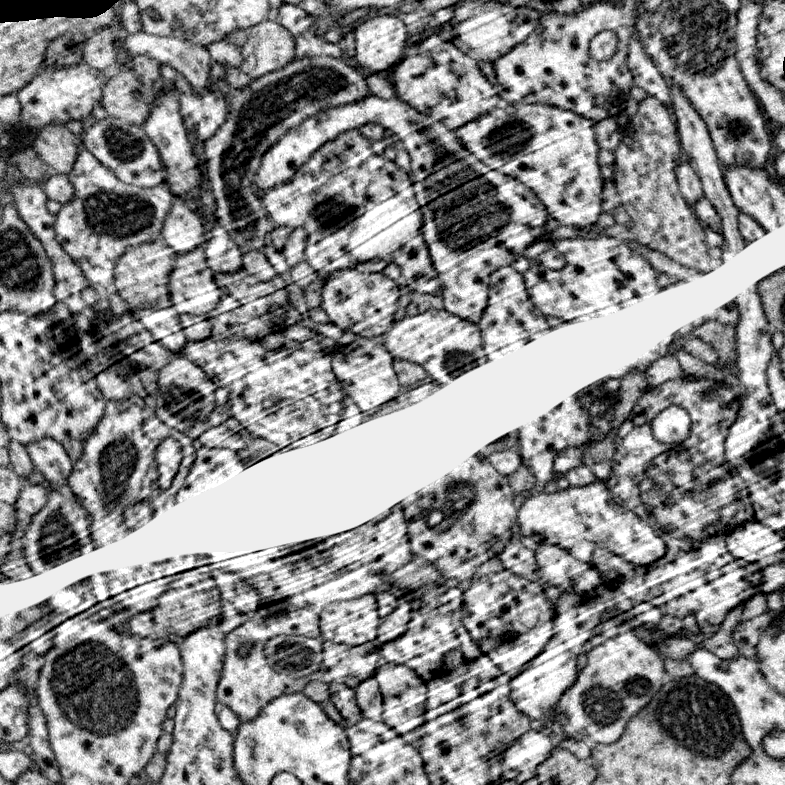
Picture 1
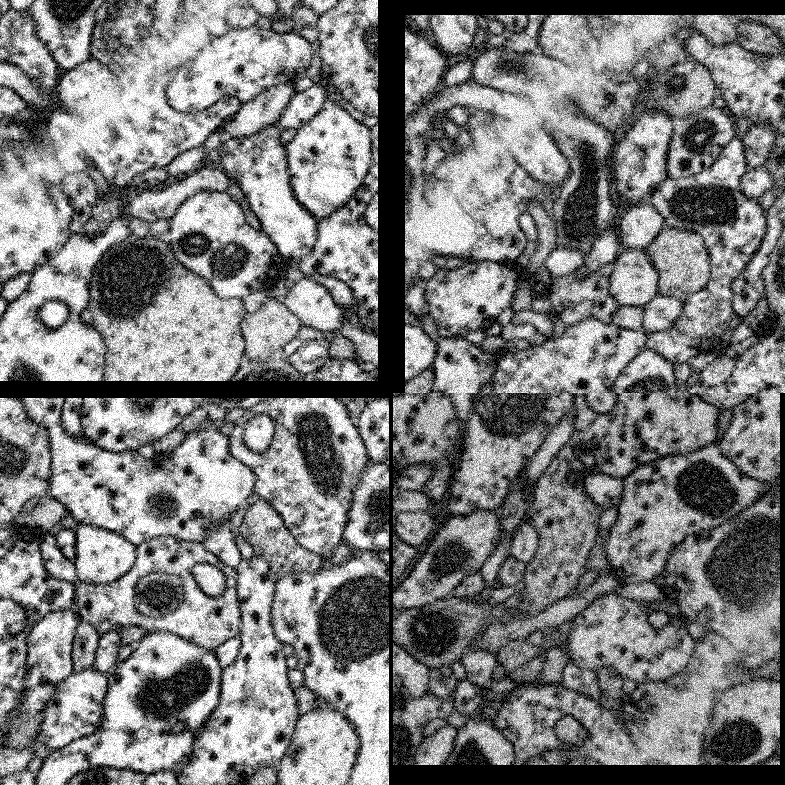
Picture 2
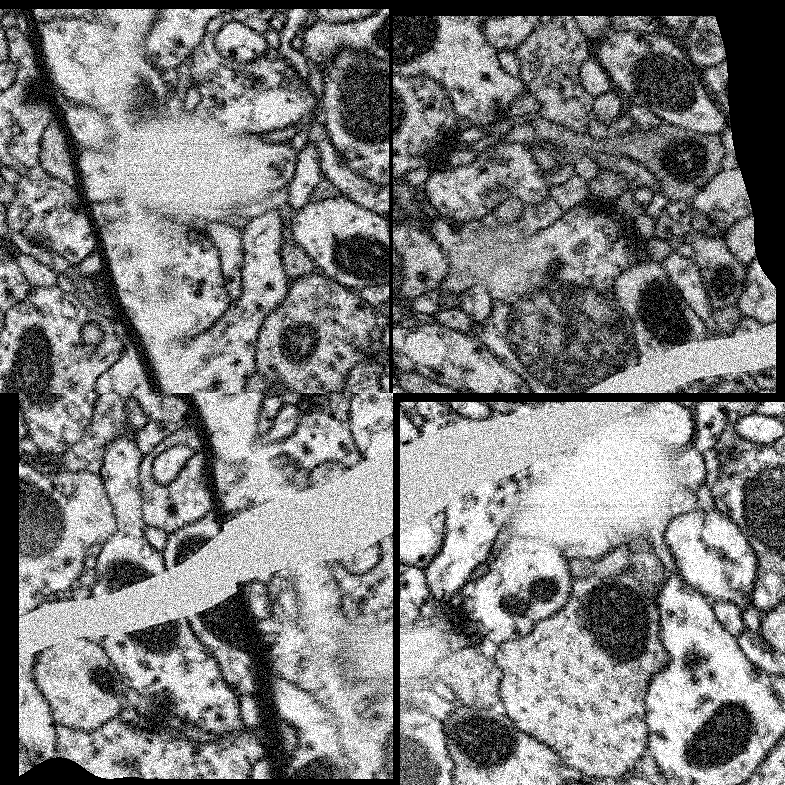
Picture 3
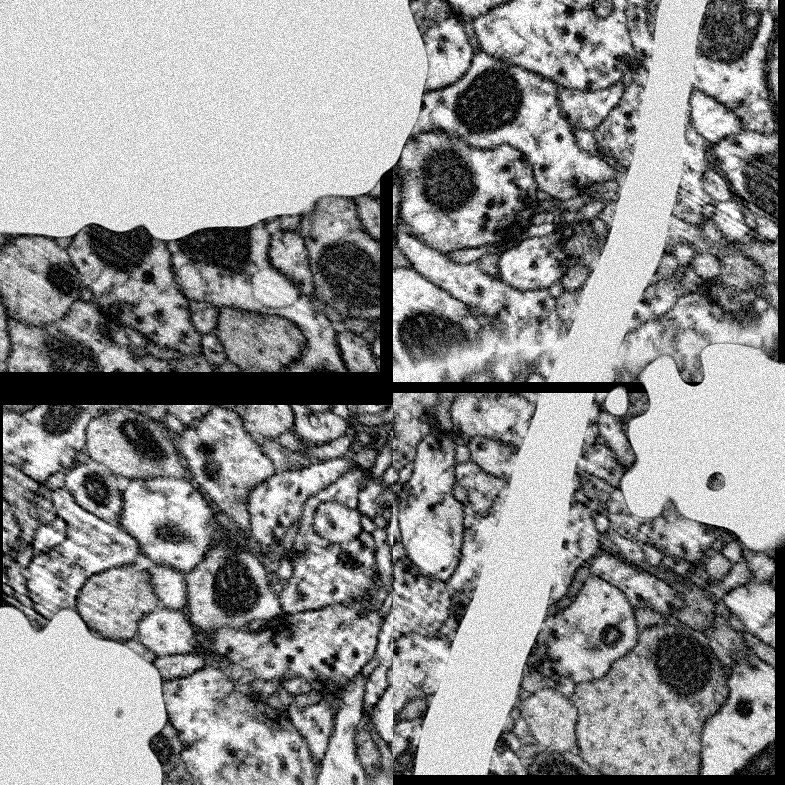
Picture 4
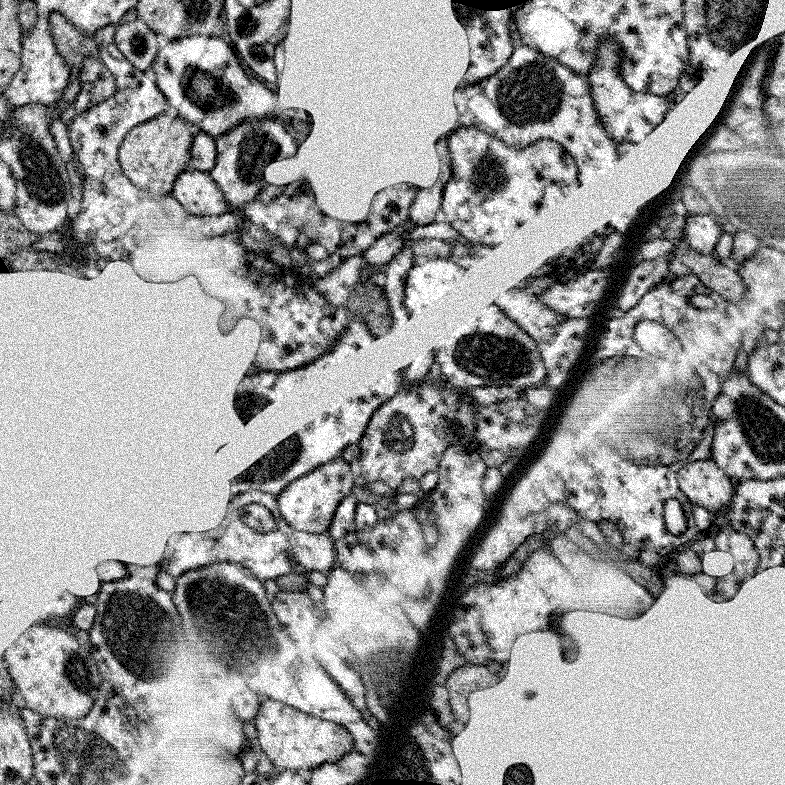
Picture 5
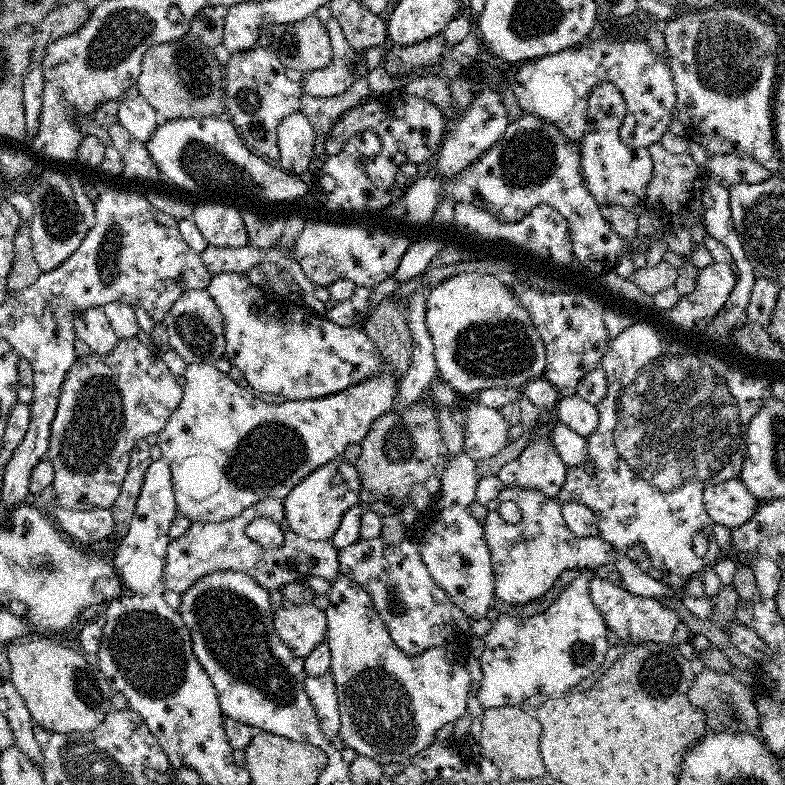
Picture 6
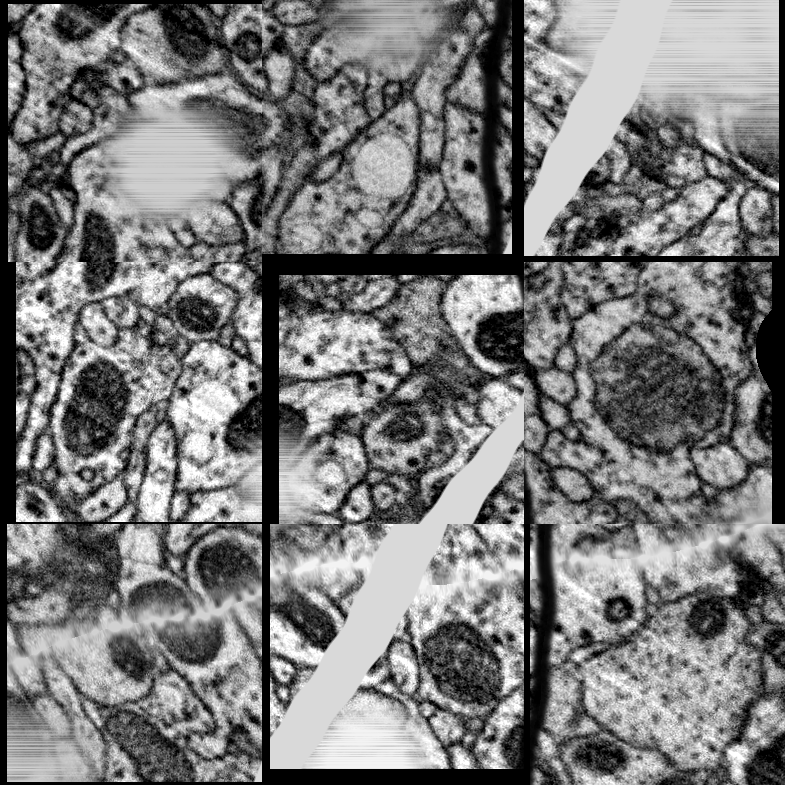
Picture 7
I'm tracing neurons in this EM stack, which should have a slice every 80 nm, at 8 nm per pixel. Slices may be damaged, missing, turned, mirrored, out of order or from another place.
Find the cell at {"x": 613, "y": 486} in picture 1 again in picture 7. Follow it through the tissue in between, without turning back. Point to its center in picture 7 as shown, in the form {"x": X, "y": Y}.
{"x": 649, "y": 388}

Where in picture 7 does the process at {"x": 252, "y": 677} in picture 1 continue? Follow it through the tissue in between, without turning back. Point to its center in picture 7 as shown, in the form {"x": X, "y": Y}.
{"x": 209, "y": 513}

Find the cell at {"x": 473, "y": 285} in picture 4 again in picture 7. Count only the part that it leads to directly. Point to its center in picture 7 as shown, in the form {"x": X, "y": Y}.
{"x": 533, "y": 302}

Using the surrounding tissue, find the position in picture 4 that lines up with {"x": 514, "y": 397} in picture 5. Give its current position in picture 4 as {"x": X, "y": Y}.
{"x": 483, "y": 373}

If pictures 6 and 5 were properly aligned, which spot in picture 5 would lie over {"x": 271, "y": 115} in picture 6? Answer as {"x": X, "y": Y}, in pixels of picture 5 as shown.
{"x": 273, "y": 37}

